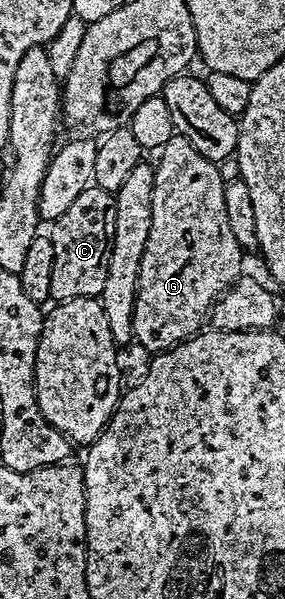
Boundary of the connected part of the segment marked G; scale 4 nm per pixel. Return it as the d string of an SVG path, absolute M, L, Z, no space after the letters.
M175 135L165 142L165 146L158 149L159 161L154 161L155 181L153 182L153 202L151 203L151 229L149 230L149 242L145 242L145 254L141 258L141 270L139 271L139 289L135 295L135 309L133 310L133 340L137 345L148 348L148 353L164 352L195 335L204 327L199 315L206 313L212 307L216 298L224 291L225 286L239 279L243 264L244 249L239 247L237 238L233 238L233 230L229 230L229 214L225 214L225 194L223 193L224 180L219 173L218 163L205 158L185 139L184 136Z

